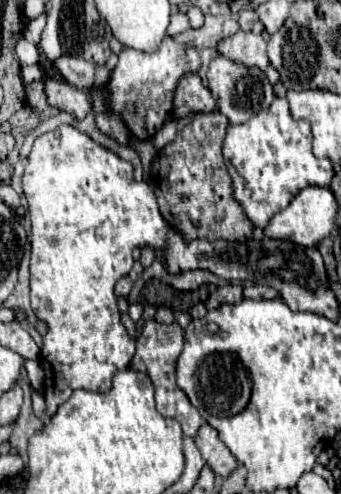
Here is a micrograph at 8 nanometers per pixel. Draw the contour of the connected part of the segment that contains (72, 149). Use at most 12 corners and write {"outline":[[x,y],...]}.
{"outline":[[72,125],[34,141],[30,301],[46,415],[136,343],[114,285],[168,223]]}

